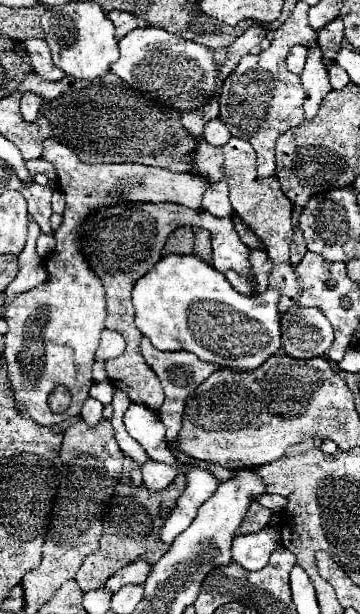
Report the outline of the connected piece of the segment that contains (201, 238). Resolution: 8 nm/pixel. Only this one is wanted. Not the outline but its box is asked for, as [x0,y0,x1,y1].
[193,228,211,264]

